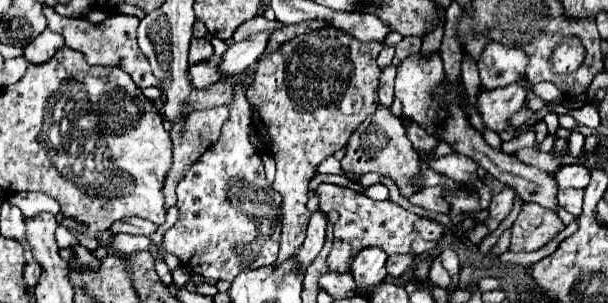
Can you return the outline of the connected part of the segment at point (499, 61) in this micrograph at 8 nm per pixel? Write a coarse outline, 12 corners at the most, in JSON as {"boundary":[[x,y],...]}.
{"boundary":[[490,41],[478,57],[482,87],[524,81],[522,49]]}

